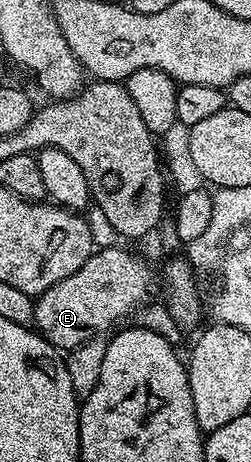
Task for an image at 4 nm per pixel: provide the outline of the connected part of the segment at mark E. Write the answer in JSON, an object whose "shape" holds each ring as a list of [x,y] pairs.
{"shape":[[[120,246],[97,249],[66,280],[58,280],[46,292],[35,299],[36,307],[32,317],[35,329],[50,345],[61,352],[77,350],[84,342],[111,331],[115,322],[120,322],[132,309],[149,305],[152,289],[158,286],[158,278],[136,254]]]}

